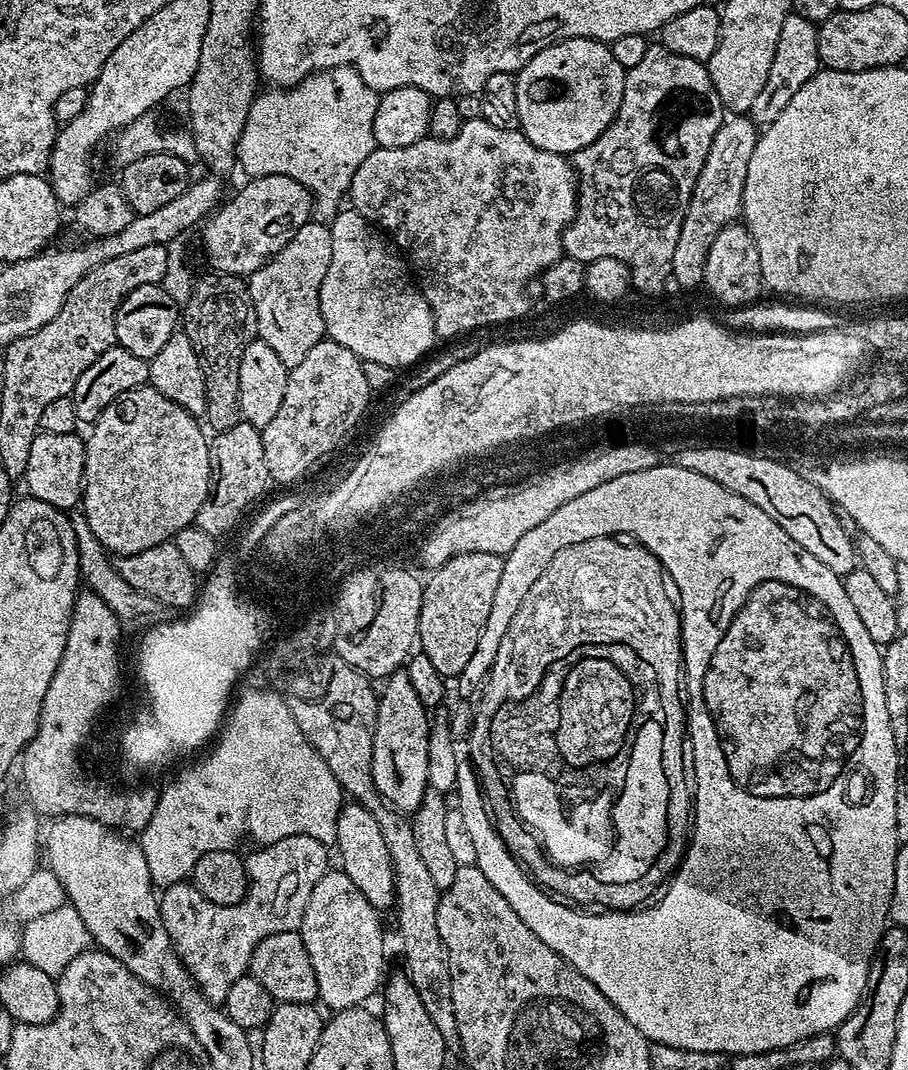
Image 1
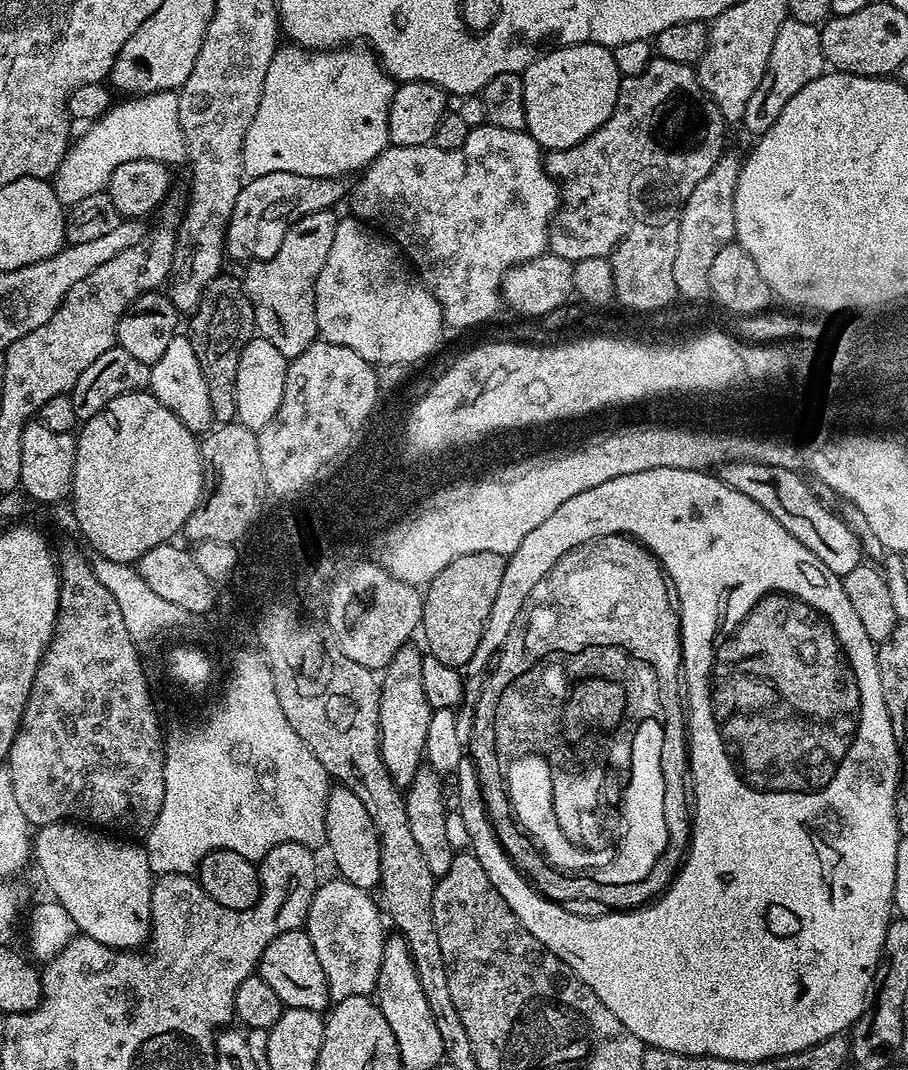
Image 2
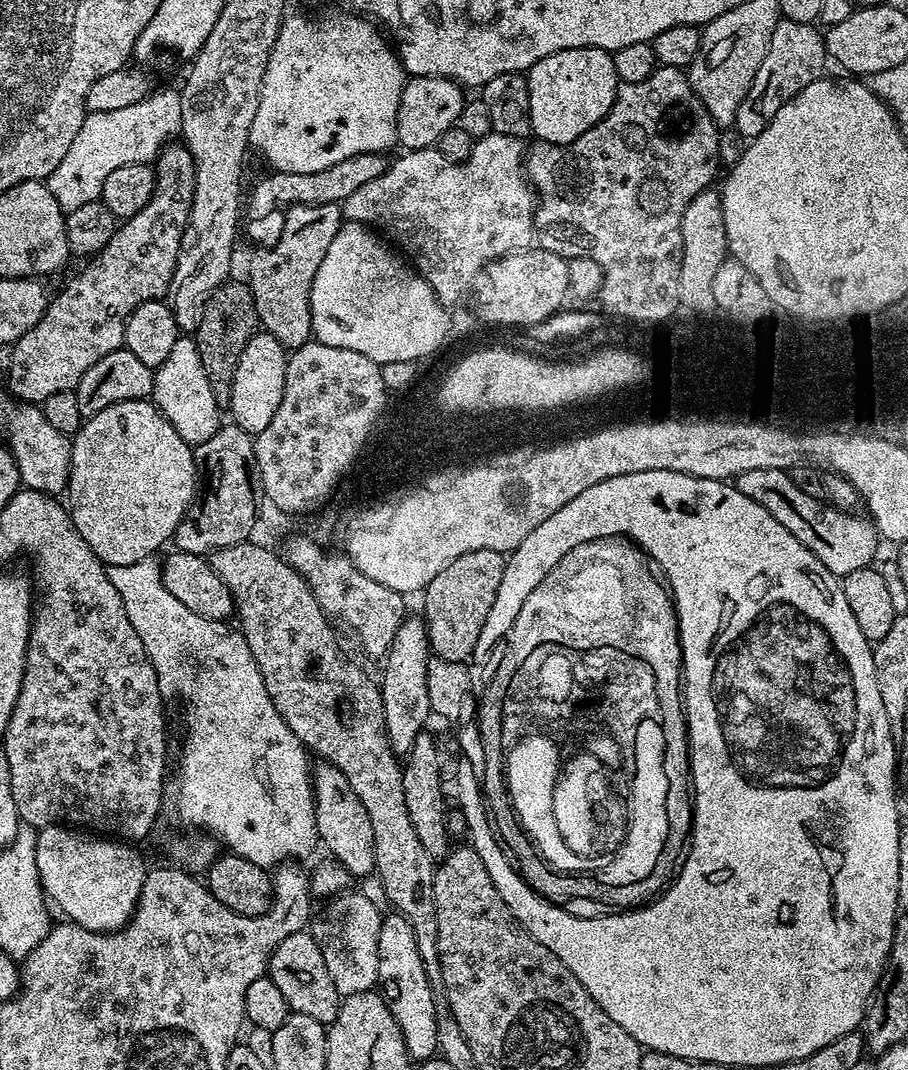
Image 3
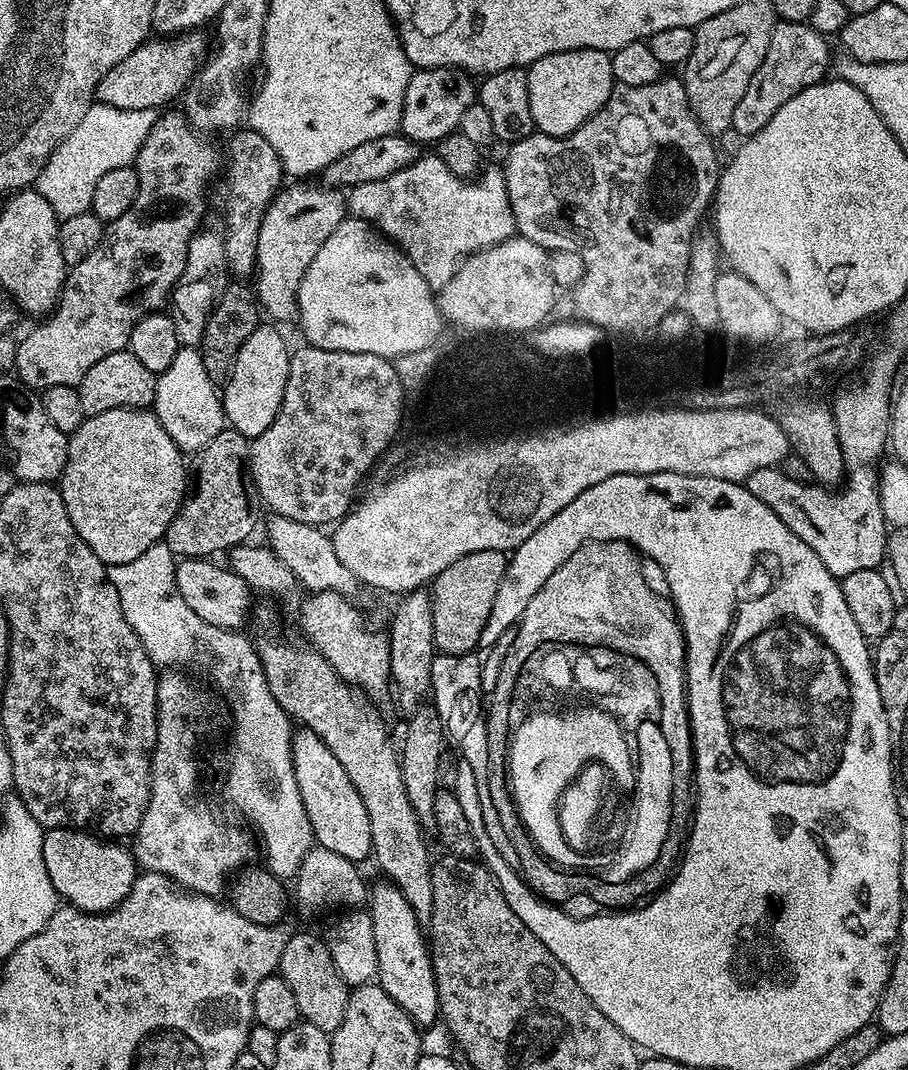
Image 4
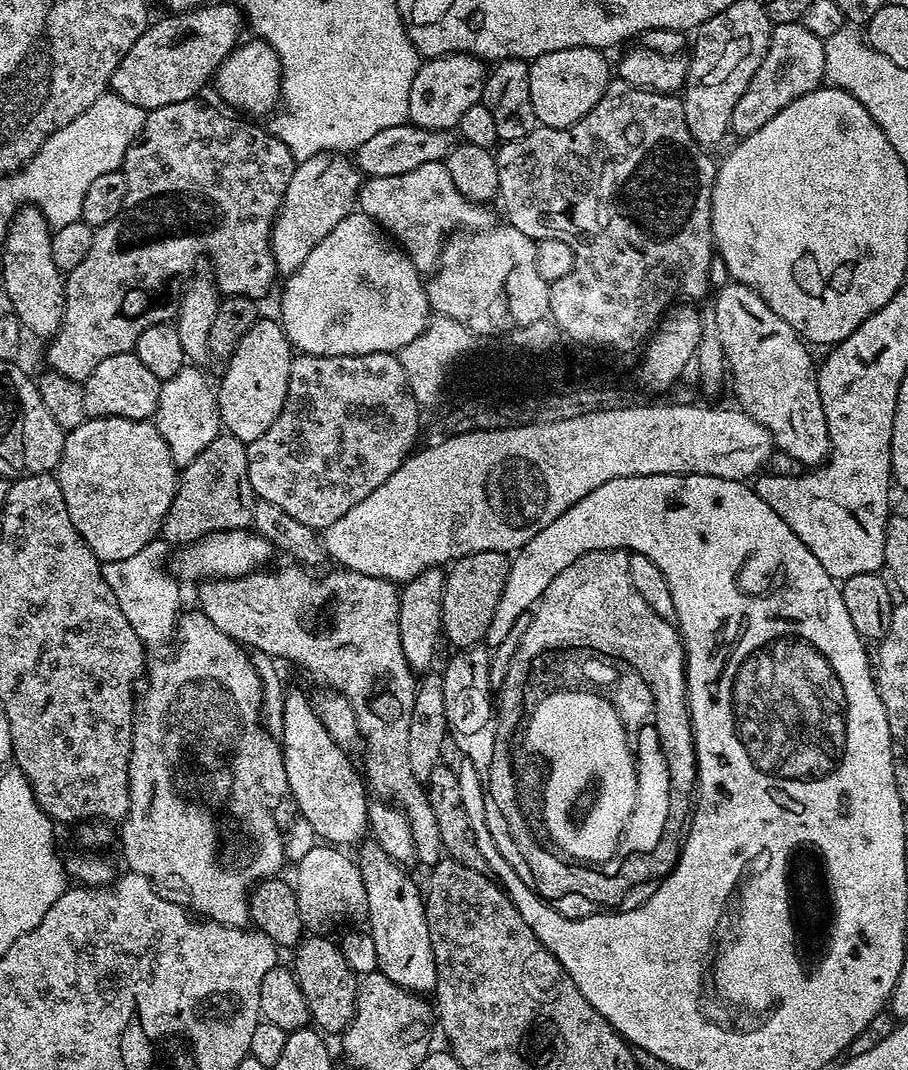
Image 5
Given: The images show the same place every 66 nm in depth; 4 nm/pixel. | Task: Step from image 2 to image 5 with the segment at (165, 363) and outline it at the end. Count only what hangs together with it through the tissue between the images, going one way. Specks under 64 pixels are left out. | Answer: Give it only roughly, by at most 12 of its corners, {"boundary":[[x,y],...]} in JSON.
{"boundary":[[201,369],[160,385],[154,423],[177,466],[221,435]]}

